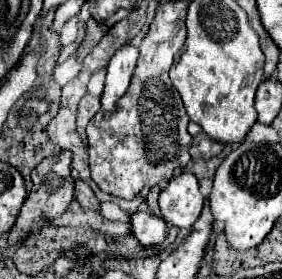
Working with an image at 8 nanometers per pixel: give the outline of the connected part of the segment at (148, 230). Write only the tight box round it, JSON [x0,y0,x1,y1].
[131,212,167,248]

